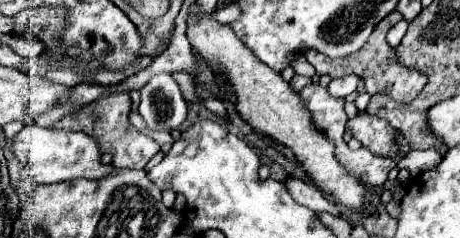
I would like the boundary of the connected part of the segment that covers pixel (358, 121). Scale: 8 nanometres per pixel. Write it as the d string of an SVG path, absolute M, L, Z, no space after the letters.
M362 112L354 120L348 120L346 126L352 130L354 138L360 140L360 144L370 152L378 156L388 156L388 158L398 156L398 150L394 146L396 130L386 120L372 116L368 112Z

